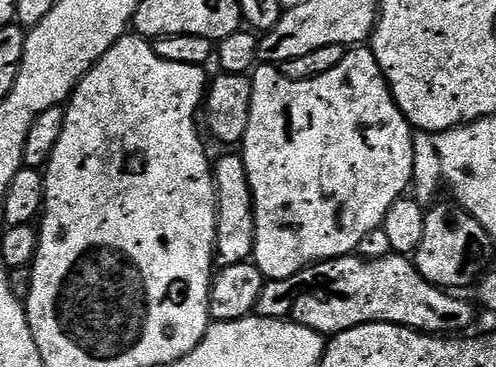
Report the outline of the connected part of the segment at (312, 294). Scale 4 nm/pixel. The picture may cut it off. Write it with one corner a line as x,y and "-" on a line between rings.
391,252
380,258
368,258
353,253
342,258
330,258
326,262
316,262
296,272
296,276
288,276
284,280
267,281
264,292
260,292
256,314
259,318
295,322
323,336
333,336
369,322
391,322
435,336
458,336
469,331
466,329
473,324
475,306
473,301
465,302
458,296
457,293
447,292
443,287
433,286
424,280
409,257

